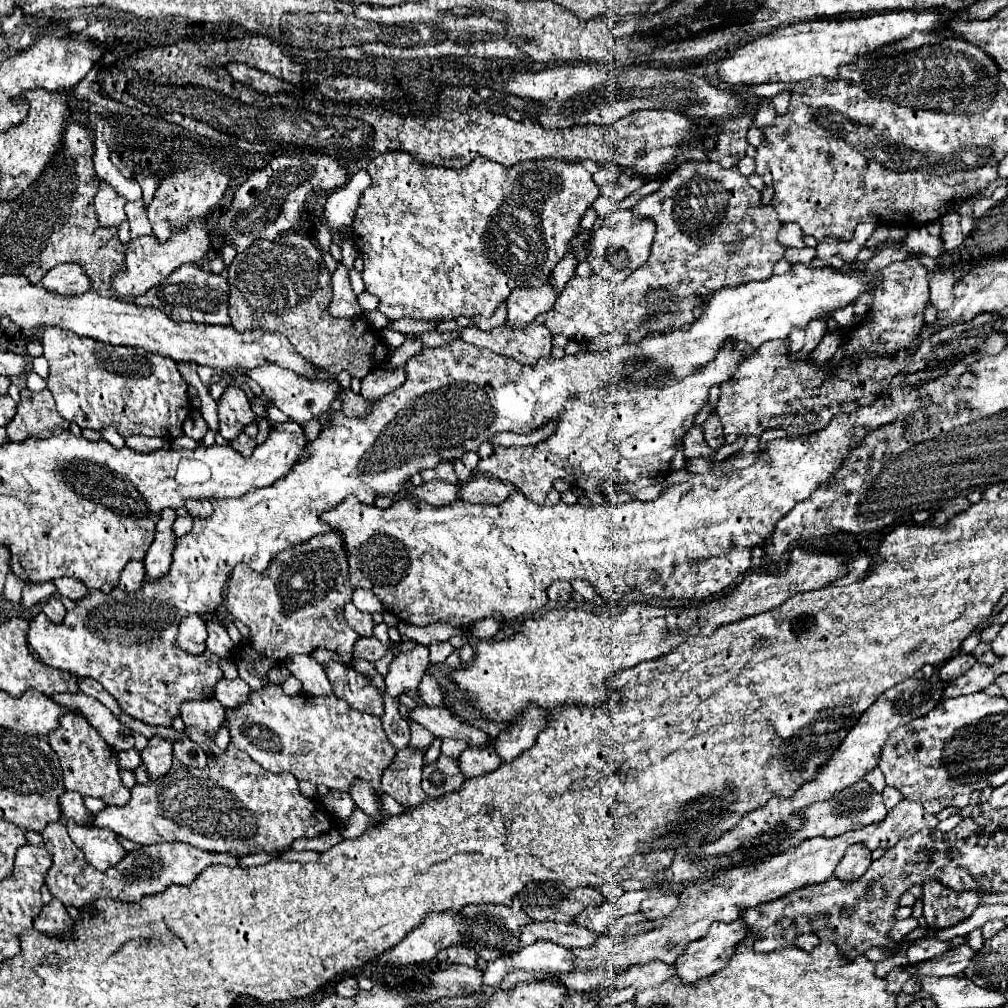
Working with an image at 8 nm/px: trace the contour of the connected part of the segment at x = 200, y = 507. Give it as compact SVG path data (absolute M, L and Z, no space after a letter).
M187 500L185 507L191 516L197 516L197 518L207 518L213 512L209 500Z

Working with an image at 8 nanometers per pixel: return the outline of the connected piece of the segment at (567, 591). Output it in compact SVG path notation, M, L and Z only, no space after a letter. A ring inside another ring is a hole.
M555 582L549 586L547 592L549 592L549 600L553 600L553 602L569 602L573 588L569 582Z

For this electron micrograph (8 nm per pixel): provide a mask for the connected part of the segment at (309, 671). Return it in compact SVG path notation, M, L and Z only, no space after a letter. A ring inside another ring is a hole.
M291 656L285 660L287 670L303 684L305 694L331 694L333 686L323 674L323 666L317 664L311 656Z

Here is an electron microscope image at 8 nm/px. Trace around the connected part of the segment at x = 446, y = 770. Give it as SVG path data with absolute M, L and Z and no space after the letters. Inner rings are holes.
M441 754L437 762L423 766L423 790L429 798L439 798L445 792L459 790L465 776L461 774L459 760Z

